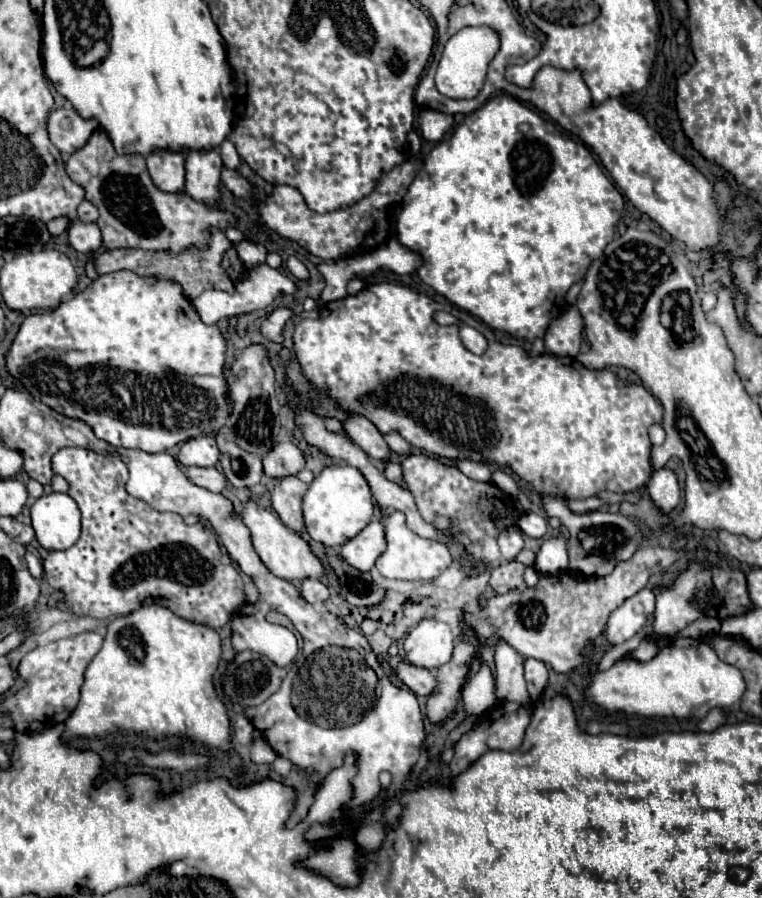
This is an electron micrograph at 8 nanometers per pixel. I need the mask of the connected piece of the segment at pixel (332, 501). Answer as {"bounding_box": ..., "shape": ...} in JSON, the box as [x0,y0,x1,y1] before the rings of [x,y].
{"bounding_box":[304,464,374,546],"shape":[[[332,464],[326,466],[310,484],[306,496],[304,496],[304,522],[308,534],[322,542],[324,546],[342,546],[346,540],[354,538],[366,524],[372,520],[374,514],[374,502],[372,492],[362,476],[362,472],[348,464]]]}

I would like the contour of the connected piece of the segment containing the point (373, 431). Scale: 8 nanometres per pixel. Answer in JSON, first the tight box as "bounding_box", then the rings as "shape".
{"bounding_box":[344,414,392,462],"shape":[[[348,414],[344,430],[372,460],[380,460],[380,462],[390,460],[392,450],[388,448],[386,440],[378,432],[378,428],[374,424],[370,424],[370,420],[366,420],[358,414]]]}

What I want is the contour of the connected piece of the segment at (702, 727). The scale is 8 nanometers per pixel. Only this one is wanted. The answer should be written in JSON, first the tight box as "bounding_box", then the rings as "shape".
{"bounding_box":[698,710,726,732],"shape":[[[710,710],[708,712],[708,716],[698,724],[698,730],[700,732],[714,732],[718,726],[722,726],[726,722],[726,716],[724,716],[724,712],[722,710]]]}

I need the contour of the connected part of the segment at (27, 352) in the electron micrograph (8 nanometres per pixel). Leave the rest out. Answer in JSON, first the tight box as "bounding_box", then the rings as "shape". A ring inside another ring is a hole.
{"bounding_box":[6,270,232,454],"shape":[[[118,270],[112,274],[100,276],[98,280],[92,282],[92,286],[88,286],[80,294],[72,296],[70,300],[62,302],[56,310],[26,316],[24,322],[20,324],[20,330],[18,330],[10,350],[6,352],[6,368],[8,368],[10,376],[16,378],[36,400],[44,402],[58,414],[86,422],[98,438],[106,440],[112,446],[138,448],[138,450],[144,450],[150,454],[164,452],[184,440],[198,438],[202,434],[216,434],[228,422],[228,418],[232,414],[232,402],[228,398],[228,384],[226,384],[224,372],[222,372],[224,360],[226,360],[226,338],[222,336],[222,332],[216,324],[204,324],[200,320],[198,312],[194,310],[192,302],[188,300],[188,296],[184,294],[184,290],[178,282],[174,282],[170,278],[158,278],[158,276],[138,276],[132,270]],[[118,392],[126,392],[126,400],[120,398]]]}

